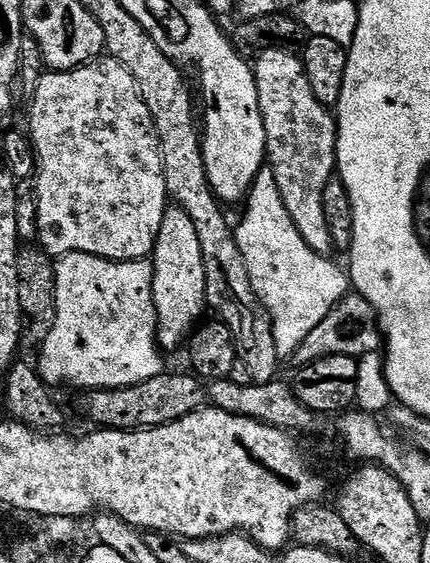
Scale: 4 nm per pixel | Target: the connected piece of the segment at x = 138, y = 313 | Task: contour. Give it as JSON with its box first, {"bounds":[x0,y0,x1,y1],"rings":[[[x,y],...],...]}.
{"bounds":[37,253,164,389],"rings":[[[69,253],[55,263],[55,297],[53,300],[53,322],[50,324],[47,338],[41,344],[43,356],[37,362],[37,370],[41,378],[52,388],[58,389],[63,382],[71,387],[82,389],[106,389],[109,387],[132,387],[138,383],[149,381],[153,377],[164,374],[164,352],[159,345],[159,326],[153,305],[153,265],[147,259],[134,259],[128,263],[116,263],[113,259],[102,259],[89,253]]]}

